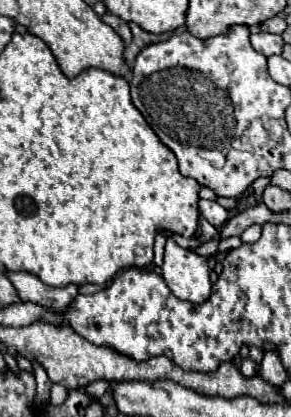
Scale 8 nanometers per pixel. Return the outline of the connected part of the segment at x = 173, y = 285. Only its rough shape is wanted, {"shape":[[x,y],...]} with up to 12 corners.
{"shape":[[167,239],[161,271],[177,299],[205,303],[205,257]]}

